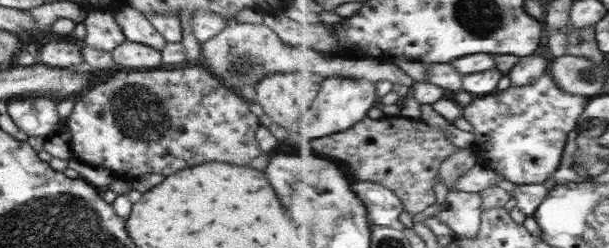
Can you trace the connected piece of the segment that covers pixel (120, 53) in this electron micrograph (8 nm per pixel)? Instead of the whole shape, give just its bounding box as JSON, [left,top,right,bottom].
[111,39,161,71]

